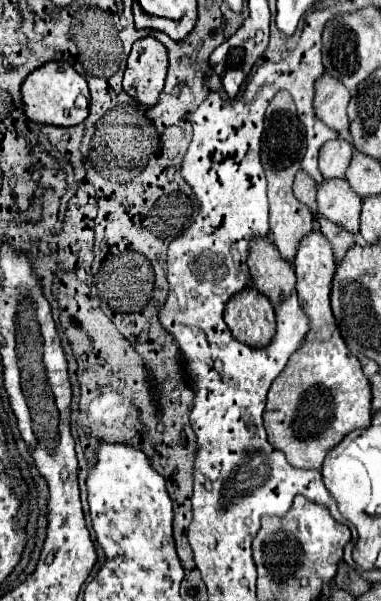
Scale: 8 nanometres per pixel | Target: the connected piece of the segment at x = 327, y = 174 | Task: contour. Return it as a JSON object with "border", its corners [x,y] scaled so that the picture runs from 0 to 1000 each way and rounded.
{"border":[[[900,230],[853,236],[837,253],[837,283],[848,296],[900,296],[921,256],[927,256],[927,243]]]}

